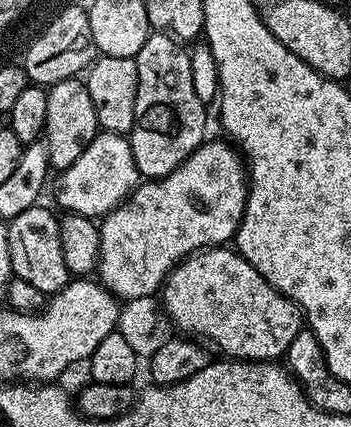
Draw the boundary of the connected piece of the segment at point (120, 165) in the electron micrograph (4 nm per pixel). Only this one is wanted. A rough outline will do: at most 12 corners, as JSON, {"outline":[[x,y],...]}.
{"outline":[[100,131],[62,169],[64,213],[105,218],[141,183],[127,136]]}

